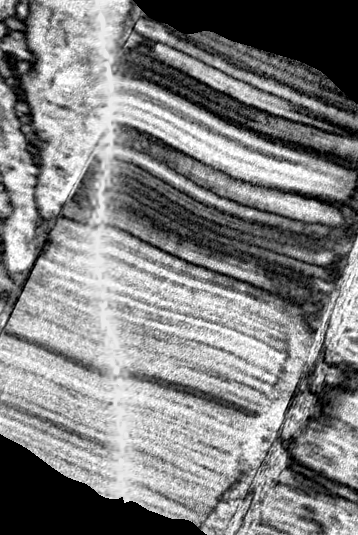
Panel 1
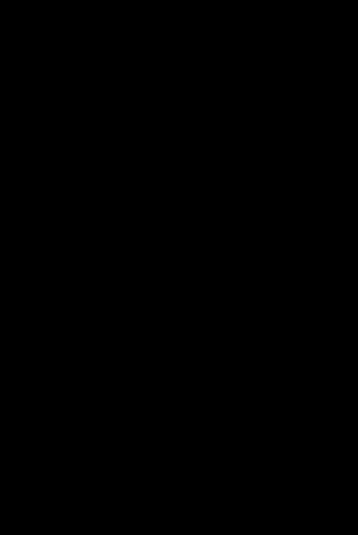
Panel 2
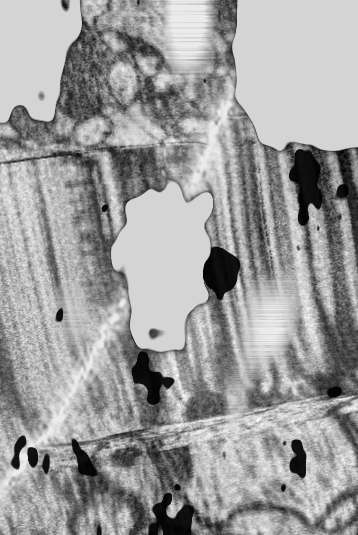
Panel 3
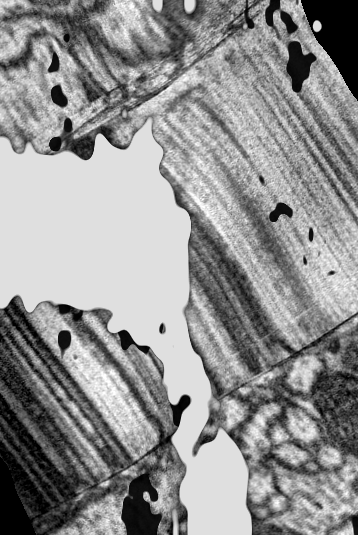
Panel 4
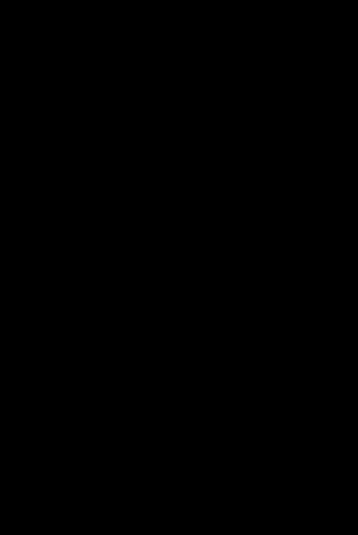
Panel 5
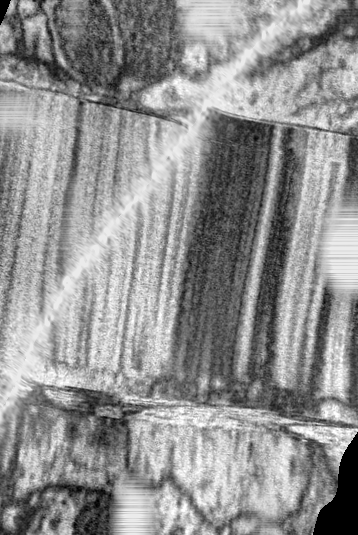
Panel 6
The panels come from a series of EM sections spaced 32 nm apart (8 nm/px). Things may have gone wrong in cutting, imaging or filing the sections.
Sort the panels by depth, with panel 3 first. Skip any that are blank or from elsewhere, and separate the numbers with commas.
3, 4, 1, 6

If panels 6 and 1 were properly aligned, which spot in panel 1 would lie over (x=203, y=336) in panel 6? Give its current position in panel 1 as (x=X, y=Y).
(x=276, y=264)

